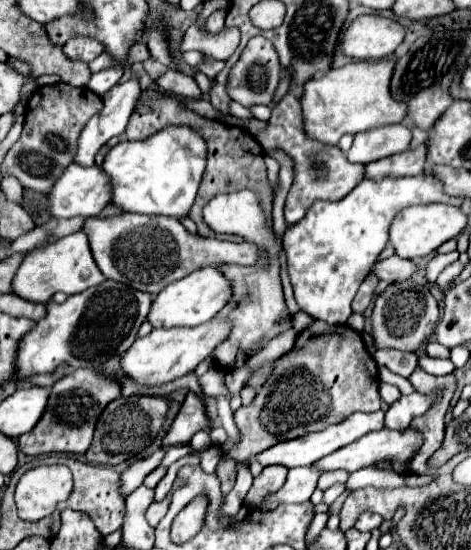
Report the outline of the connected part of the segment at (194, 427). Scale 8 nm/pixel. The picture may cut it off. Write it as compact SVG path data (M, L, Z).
M187 393L177 417L173 419L173 425L161 439L161 447L187 443L205 425L207 425L207 415L205 415L203 399L199 399L195 393Z

